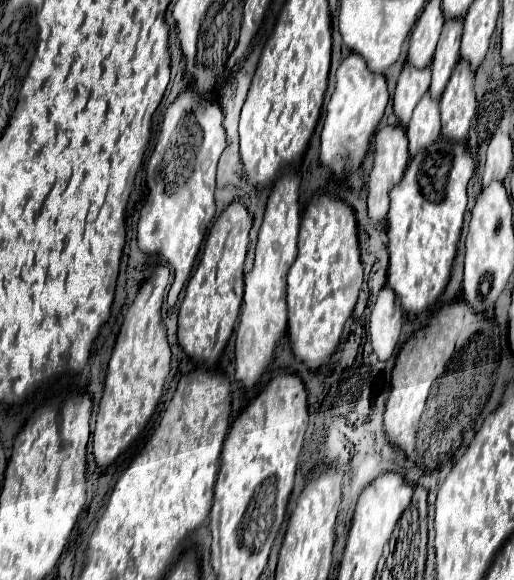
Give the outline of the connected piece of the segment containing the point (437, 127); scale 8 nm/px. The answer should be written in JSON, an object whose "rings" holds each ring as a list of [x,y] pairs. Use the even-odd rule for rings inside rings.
{"rings":[[[429,93],[423,95],[423,99],[417,103],[415,113],[407,125],[407,137],[409,137],[409,153],[415,157],[421,149],[435,143],[435,139],[441,133],[441,119],[439,119],[439,101],[429,97]]]}

